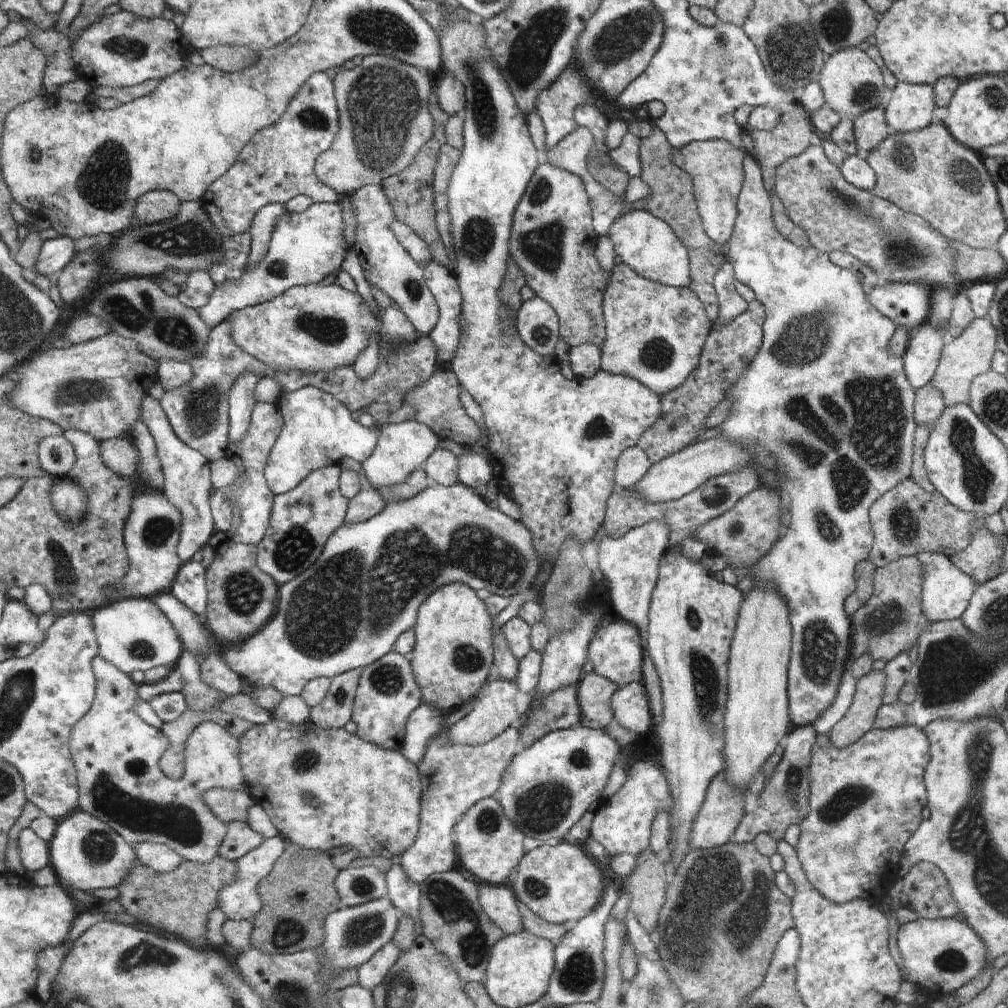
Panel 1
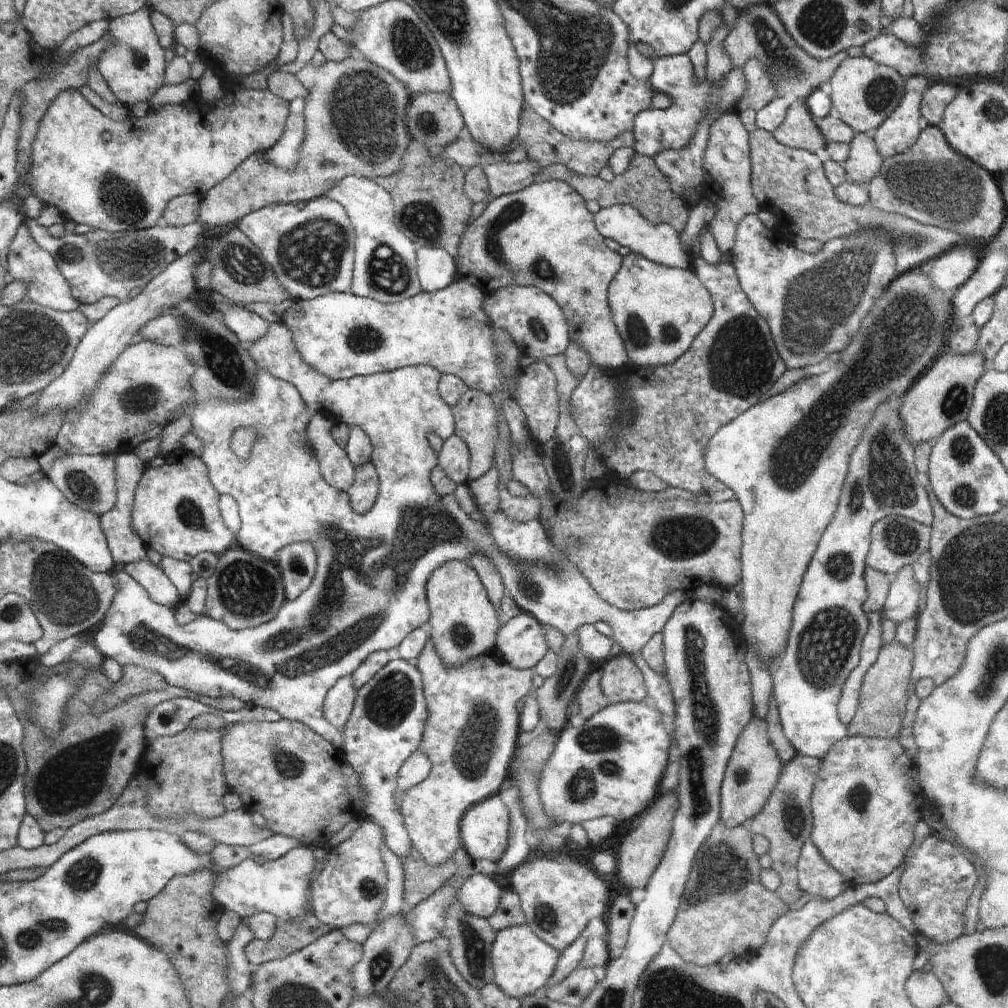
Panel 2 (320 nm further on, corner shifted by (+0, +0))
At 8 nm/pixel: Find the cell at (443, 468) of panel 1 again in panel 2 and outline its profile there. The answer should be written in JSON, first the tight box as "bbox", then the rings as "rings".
{"bbox":[437,435,470,484],"rings":[[[452,435],[444,440],[442,450],[437,456],[437,465],[444,474],[456,484],[467,484],[470,467],[470,452],[466,444]]]}

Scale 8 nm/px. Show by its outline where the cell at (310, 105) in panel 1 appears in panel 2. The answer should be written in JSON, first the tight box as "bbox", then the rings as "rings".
{"bbox":[264,98,306,172],"rings":[[[296,98],[289,104],[289,116],[282,138],[264,152],[264,160],[282,168],[284,172],[294,172],[298,158],[302,156],[302,146],[306,142],[306,100]]]}

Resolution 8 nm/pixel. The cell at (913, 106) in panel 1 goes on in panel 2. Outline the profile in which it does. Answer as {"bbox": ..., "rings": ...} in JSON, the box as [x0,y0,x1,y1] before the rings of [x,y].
{"bbox":[870,76,930,158],"rings":[[[922,76],[907,78],[900,104],[878,128],[870,130],[872,140],[883,158],[904,153],[914,147],[921,132],[918,124],[921,117],[920,104],[930,83]]]}

